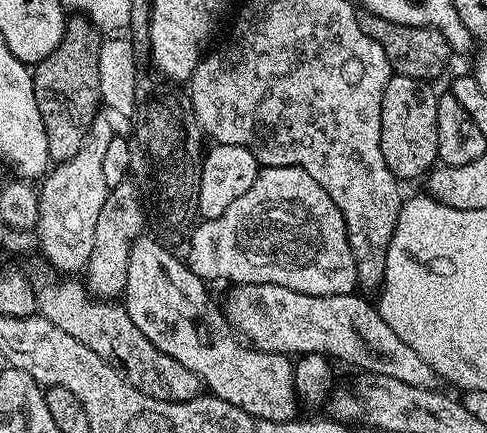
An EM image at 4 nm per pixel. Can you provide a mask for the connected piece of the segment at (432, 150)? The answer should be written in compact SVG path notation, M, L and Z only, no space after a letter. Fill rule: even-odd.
M393 74L386 85L386 93L382 93L382 129L380 144L382 158L386 161L386 169L394 173L398 181L416 179L427 176L433 167L437 166L438 153L438 98L437 92L432 92L431 82L402 77Z

